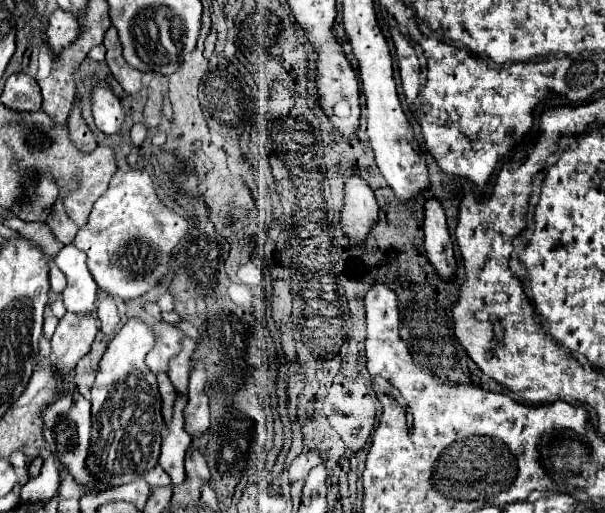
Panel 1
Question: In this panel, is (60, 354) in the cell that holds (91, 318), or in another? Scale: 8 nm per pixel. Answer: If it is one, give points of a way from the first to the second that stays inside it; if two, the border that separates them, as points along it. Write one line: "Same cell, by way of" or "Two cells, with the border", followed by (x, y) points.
Same cell, by way of (73, 337)

